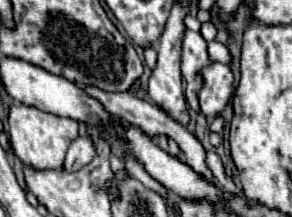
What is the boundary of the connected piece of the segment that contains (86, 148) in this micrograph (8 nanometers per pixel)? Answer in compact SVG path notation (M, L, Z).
M87 134L87 136L79 136L71 142L69 150L67 150L67 158L65 158L65 168L67 170L79 170L81 166L87 166L87 162L93 160L95 156L95 144L93 144L93 138Z

